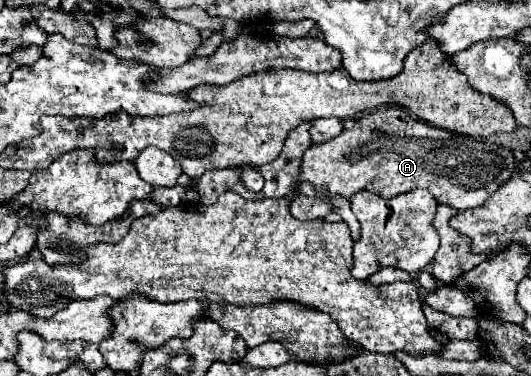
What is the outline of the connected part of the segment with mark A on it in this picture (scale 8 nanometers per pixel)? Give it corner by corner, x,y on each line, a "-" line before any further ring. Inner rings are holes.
385,107
383,111
373,111
363,115
361,119
355,119
355,125
351,129
343,129
341,135
327,143
311,145
307,153
303,155
301,161
301,171
299,177
293,185
291,201
289,201
289,211
295,219
299,221
311,221
323,217
323,213
333,211
331,199
341,195
345,199
351,199
359,191
373,191
381,197
397,197
401,193
407,193
411,189
429,189
431,195
437,199
439,205
449,205
457,211
465,211
471,207
481,205
491,193
495,193
513,173
515,167
515,157
511,151
503,149
497,143
491,143
487,137
475,139
475,137
463,137
459,133
451,133
433,125
427,125
407,113
403,107
-
307,181
315,187
317,195
315,197
303,197
299,193
299,185

